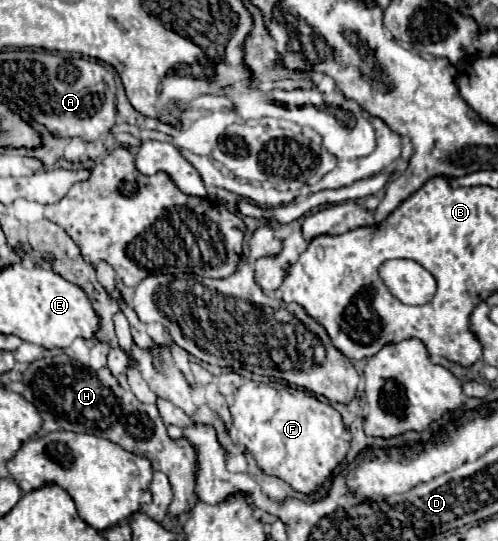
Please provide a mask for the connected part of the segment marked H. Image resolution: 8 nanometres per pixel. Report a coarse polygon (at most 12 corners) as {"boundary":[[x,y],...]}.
{"boundary":[[60,354],[24,372],[44,422],[120,442],[198,504],[196,448],[124,374]]}

